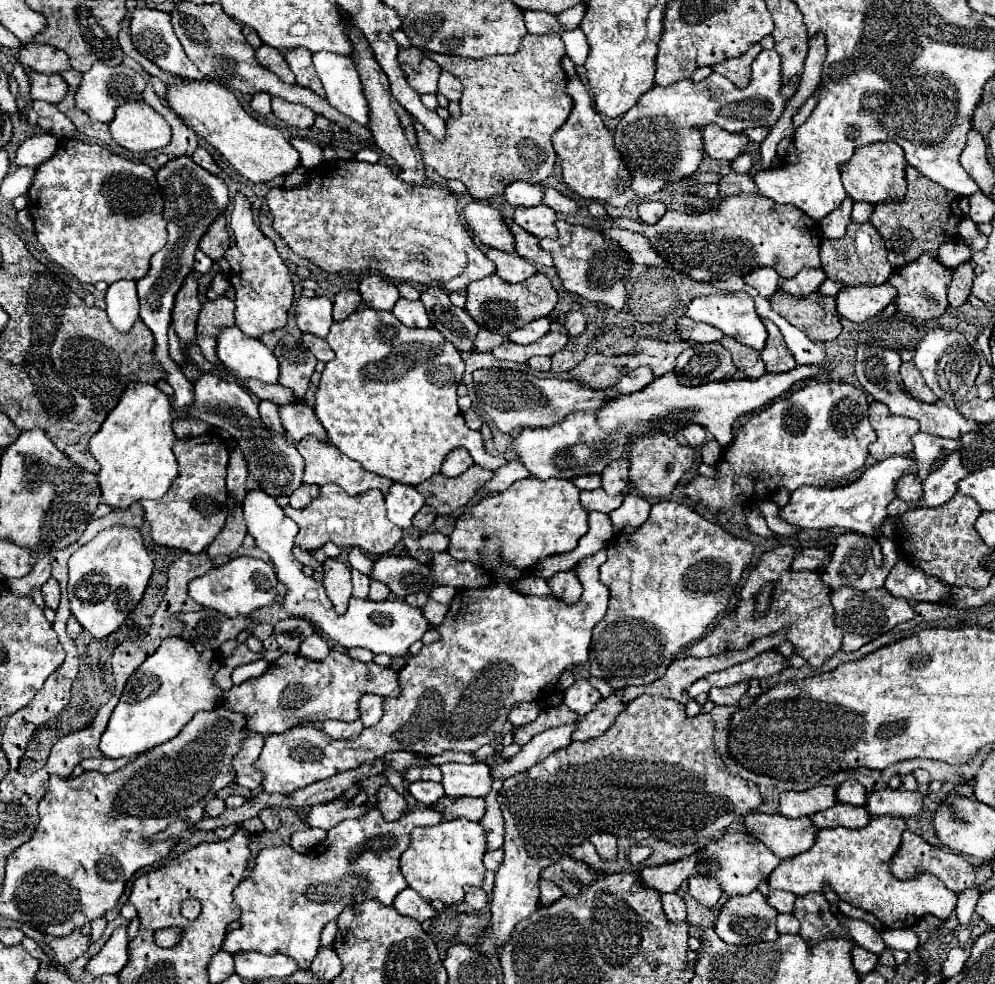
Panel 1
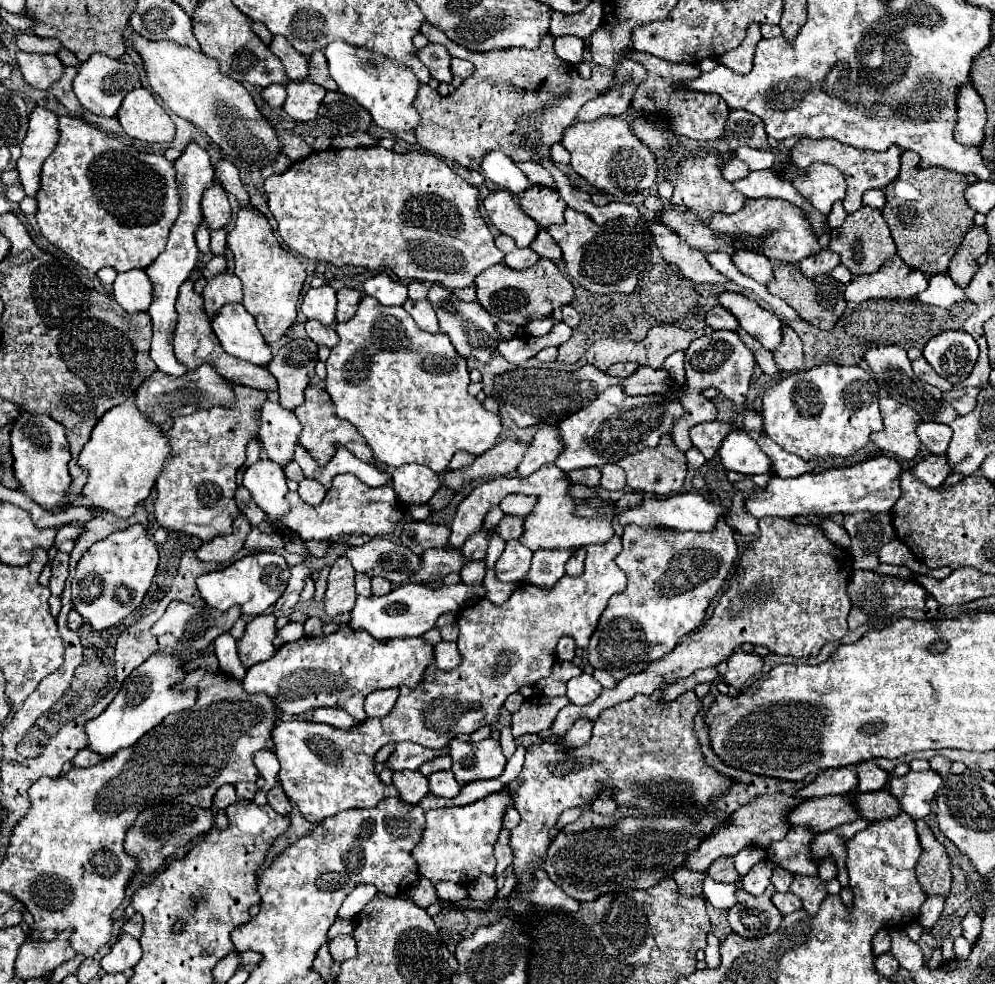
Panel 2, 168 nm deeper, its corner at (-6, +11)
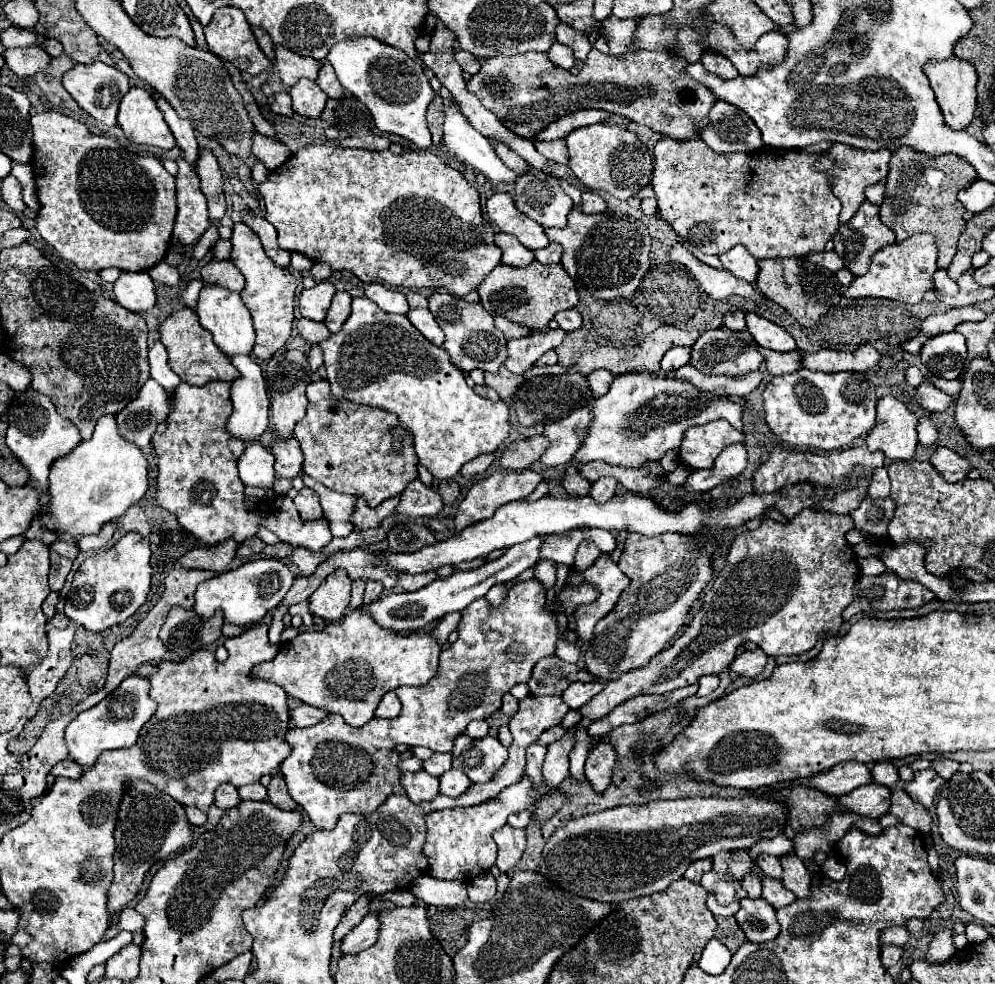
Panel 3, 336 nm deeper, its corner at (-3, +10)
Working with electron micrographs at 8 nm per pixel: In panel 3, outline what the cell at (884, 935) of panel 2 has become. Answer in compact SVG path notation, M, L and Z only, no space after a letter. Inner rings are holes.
M888 927L880 933L880 943L882 945L904 945L910 939L910 933L906 927Z

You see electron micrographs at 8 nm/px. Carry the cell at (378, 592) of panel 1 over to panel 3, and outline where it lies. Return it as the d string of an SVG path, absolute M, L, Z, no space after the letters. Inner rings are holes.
M366 581L366 593L364 593L364 603L376 601L380 599L380 595L384 593L384 585L378 581Z

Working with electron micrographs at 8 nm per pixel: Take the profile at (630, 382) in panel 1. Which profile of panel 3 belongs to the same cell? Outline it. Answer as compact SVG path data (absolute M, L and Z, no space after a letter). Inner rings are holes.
M600 369L600 371L596 371L596 373L590 373L590 375L588 375L588 381L590 381L592 395L594 395L594 397L602 397L604 393L608 393L608 387L610 387L610 383L612 383L614 377L616 377L616 375L614 375L612 371L608 371L608 369Z

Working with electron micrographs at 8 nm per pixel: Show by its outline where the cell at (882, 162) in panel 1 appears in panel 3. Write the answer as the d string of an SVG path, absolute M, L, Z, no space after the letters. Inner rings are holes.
M832 143L832 147L818 157L816 169L820 169L822 173L828 173L832 193L834 193L834 195L840 199L840 203L842 203L840 223L846 223L846 221L856 213L858 205L866 199L866 197L864 197L864 189L866 189L868 185L882 183L882 181L886 179L890 157L892 157L892 153L886 151L886 149L880 149L880 151L860 151L860 149L842 145L842 143Z

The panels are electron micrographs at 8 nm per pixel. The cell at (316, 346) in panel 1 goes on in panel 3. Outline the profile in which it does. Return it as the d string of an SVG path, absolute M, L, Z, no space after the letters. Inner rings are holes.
M298 319L296 329L308 343L322 343L330 337L330 331L324 323L316 323L316 321L310 321L310 319Z

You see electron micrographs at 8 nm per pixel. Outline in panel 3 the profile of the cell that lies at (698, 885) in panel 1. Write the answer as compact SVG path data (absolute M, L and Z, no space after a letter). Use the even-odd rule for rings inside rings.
M734 849L734 851L720 851L712 857L714 869L720 873L728 873L732 879L740 881L754 865L754 861L748 857L748 851Z

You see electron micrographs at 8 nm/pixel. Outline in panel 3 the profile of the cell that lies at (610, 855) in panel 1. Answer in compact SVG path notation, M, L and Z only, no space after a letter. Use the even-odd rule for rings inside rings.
M596 743L586 761L586 779L590 781L596 793L604 793L612 779L612 765L616 763L616 753L608 743Z

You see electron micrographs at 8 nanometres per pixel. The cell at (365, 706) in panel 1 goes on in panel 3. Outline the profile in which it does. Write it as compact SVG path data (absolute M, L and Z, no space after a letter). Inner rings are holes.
M388 691L380 703L378 703L378 709L376 709L376 717L386 717L386 719L392 719L400 713L400 699L396 697L394 691Z

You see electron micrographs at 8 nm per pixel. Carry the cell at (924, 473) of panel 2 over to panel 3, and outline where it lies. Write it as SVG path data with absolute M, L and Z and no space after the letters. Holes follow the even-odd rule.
M938 447L934 451L934 455L930 457L930 463L934 465L934 469L948 481L948 483L956 483L966 479L970 465L966 459L962 459L960 455L956 455L954 451L946 449L946 447Z

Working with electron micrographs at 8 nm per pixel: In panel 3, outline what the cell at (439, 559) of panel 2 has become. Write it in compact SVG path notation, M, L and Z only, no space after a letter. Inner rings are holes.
M428 571L428 573L418 573L418 575L412 575L412 573L398 573L398 585L406 591L416 591L428 583L432 583L436 579L436 571Z

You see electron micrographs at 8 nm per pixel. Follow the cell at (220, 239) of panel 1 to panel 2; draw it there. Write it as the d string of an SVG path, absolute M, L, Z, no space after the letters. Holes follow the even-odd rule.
M213 180L213 186L209 186L203 192L201 208L203 208L203 218L211 230L225 228L227 222L231 220L231 206L227 200L227 192L219 184L219 180Z

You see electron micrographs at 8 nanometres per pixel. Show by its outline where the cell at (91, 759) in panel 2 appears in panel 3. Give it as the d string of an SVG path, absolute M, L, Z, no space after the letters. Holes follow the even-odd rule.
M64 759L60 763L54 765L54 769L50 771L54 777L70 777L70 779L78 779L82 775L80 765L76 765L76 761L72 759Z

